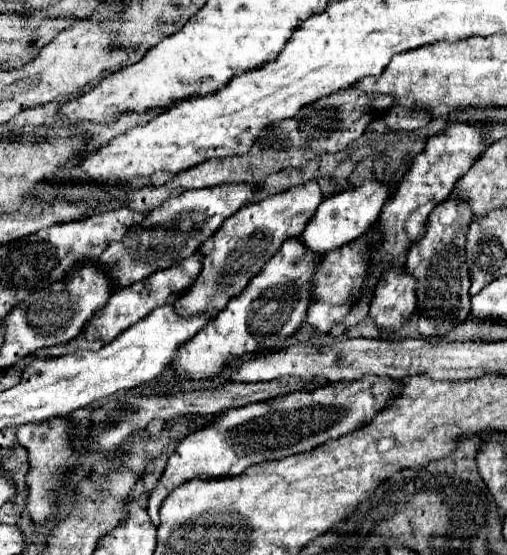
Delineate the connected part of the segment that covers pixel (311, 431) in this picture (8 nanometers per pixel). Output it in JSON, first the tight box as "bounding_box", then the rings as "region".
{"bounding_box":[147,376,399,526],"region":[[[367,376],[355,382],[335,382],[313,392],[291,392],[265,402],[219,412],[217,420],[183,438],[175,454],[169,458],[161,480],[147,502],[151,524],[157,526],[161,502],[177,486],[193,478],[239,476],[243,470],[263,460],[279,460],[283,456],[309,452],[319,444],[329,442],[331,438],[335,440],[339,436],[345,436],[347,432],[353,432],[355,428],[361,428],[363,424],[369,424],[373,416],[383,410],[395,394],[399,394],[399,388],[399,380]]]}

